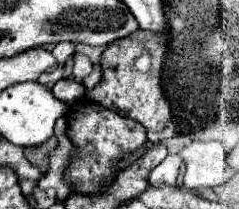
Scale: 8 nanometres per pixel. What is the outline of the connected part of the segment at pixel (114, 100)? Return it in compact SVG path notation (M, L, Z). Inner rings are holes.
M136 30L130 38L122 38L118 42L112 42L102 56L102 68L104 68L102 82L86 94L96 104L100 104L108 110L118 110L124 116L136 120L148 132L162 132L170 120L170 106L168 106L168 102L162 94L162 88L160 88L164 50L166 50L164 36L148 32L148 30ZM140 56L150 58L150 68L146 72L136 70L136 60Z

